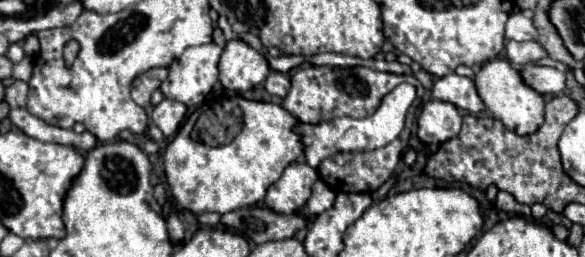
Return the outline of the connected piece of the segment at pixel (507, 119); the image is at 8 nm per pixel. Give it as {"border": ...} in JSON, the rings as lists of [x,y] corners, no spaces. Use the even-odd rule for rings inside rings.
{"border":[[[497,58],[497,60],[485,62],[477,70],[473,82],[475,82],[477,94],[481,96],[487,110],[493,114],[493,118],[501,120],[509,130],[525,136],[525,134],[535,132],[543,124],[543,108],[545,108],[543,96],[537,94],[533,88],[529,88],[523,82],[521,72],[517,68],[513,68],[513,64],[509,60]]]}

